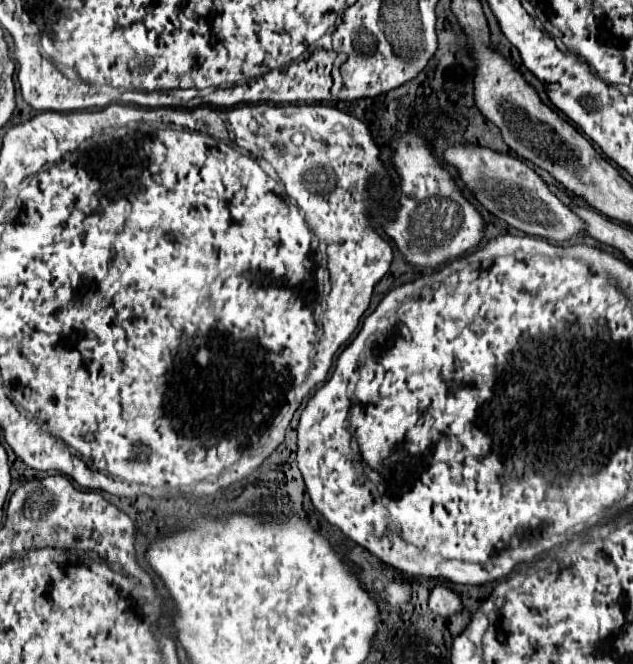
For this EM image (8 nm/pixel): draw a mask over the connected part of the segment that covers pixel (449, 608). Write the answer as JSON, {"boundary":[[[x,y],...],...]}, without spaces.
{"boundary":[[[436,584],[432,590],[430,590],[430,600],[428,600],[428,606],[434,614],[440,614],[440,616],[450,616],[450,614],[456,614],[462,610],[462,602],[460,602],[460,596],[456,592],[452,592],[450,588],[446,586],[440,586]]]}

